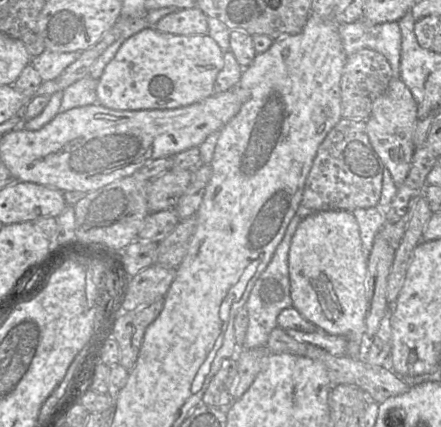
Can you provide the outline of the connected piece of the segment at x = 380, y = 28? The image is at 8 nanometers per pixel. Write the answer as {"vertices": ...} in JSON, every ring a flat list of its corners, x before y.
{"vertices":[[361,19,339,24,338,31,347,56,361,49,372,49,386,57,395,78,400,78,402,36,397,21,371,23]]}

